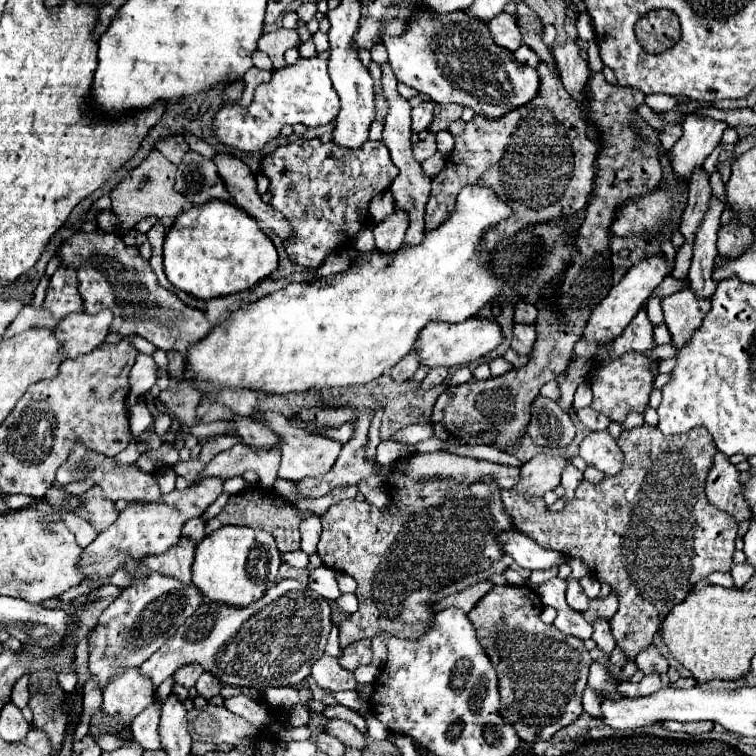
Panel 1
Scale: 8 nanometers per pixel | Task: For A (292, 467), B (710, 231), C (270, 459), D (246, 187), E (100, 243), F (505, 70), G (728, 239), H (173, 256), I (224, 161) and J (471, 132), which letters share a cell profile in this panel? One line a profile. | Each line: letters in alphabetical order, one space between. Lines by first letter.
A
B
C
D I
E
F
G
H
J

